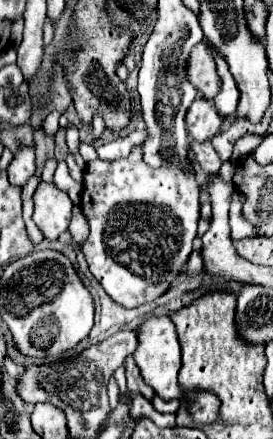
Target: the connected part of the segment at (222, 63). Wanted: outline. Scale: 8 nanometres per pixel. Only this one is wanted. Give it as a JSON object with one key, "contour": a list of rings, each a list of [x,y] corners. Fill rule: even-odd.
{"contour":[[[205,38],[203,42],[205,42],[205,44],[209,46],[209,50],[213,52],[213,60],[215,60],[215,64],[217,64],[217,74],[219,74],[219,78],[221,78],[221,90],[219,90],[219,94],[215,96],[213,104],[217,106],[219,116],[223,116],[223,118],[233,116],[233,114],[235,114],[235,108],[237,108],[237,102],[239,102],[239,90],[237,90],[237,86],[235,86],[235,80],[231,78],[231,72],[229,72],[229,68],[227,68],[227,60],[219,54],[219,50],[215,50],[215,46],[213,46],[207,38]]]}

